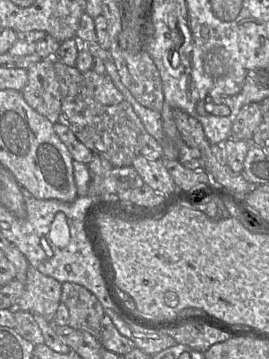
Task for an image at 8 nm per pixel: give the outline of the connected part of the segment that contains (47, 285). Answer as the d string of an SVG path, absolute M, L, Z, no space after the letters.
M35 267L27 269L25 289L17 300L16 309L38 313L47 321L53 322L61 299L62 284L56 279L46 276Z

